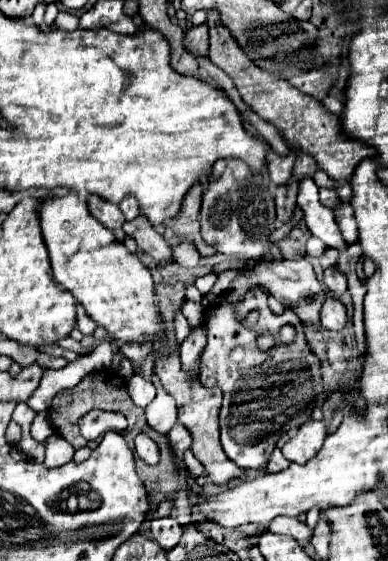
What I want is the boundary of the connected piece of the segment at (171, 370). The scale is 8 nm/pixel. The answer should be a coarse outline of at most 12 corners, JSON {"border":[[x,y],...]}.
{"border":[[177,350],[155,374],[177,400],[193,454],[215,484],[241,474],[219,442],[221,390],[191,380]]}

